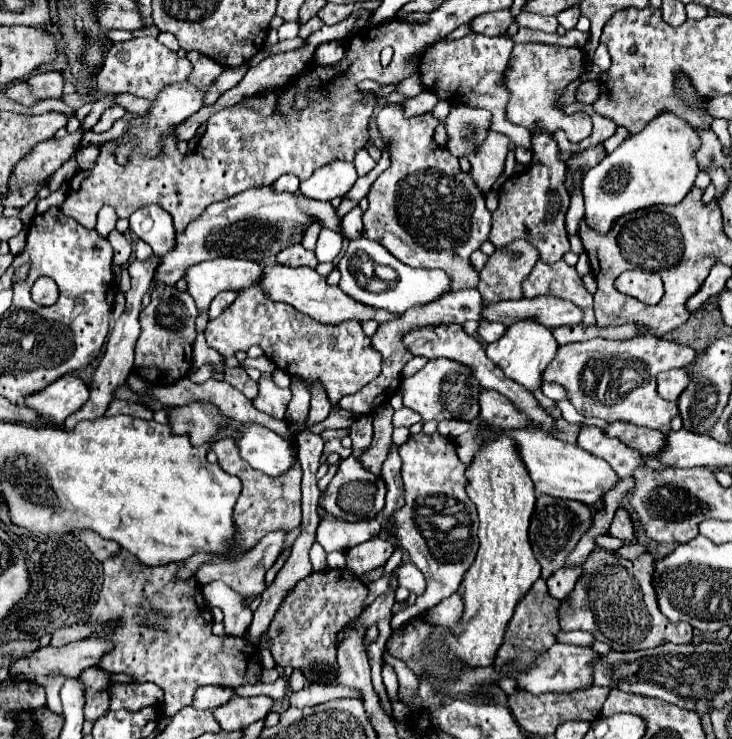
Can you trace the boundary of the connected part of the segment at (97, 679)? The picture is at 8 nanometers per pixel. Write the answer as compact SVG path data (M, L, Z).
M92 666L80 674L80 678L86 684L86 720L96 722L96 718L102 718L110 710L110 696L108 696L108 686L110 686L110 672Z

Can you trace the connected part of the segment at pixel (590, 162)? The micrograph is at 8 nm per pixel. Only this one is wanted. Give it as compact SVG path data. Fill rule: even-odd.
M598 144L598 146L592 146L592 148L588 148L588 150L584 150L584 152L580 152L580 154L576 154L572 160L568 160L568 180L566 180L566 188L570 188L570 182L572 182L572 170L576 170L576 168L584 168L584 172L588 172L592 166L596 166L602 158L604 158L606 154L604 154L604 146L602 144Z

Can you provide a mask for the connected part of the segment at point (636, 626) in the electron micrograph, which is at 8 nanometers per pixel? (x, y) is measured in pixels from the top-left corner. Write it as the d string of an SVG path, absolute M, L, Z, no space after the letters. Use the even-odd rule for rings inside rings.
M592 550L584 562L582 574L574 590L560 602L558 622L564 632L584 630L598 642L610 644L612 650L628 652L642 648L656 648L660 644L690 644L692 626L688 622L670 624L656 604L656 592L652 586L654 556L640 554L636 560L626 560L608 550ZM620 566L626 574L608 574L604 568Z

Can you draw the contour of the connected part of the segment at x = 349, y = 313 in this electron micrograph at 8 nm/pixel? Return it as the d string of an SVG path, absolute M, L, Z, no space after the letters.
M266 266L264 274L258 282L258 286L264 290L264 294L268 294L268 298L272 298L274 302L284 302L294 306L296 310L300 310L302 314L312 316L314 320L322 322L322 324L336 324L336 322L344 322L344 320L376 320L376 322L386 322L396 318L394 314L386 312L386 310L376 310L370 306L364 306L360 302L354 302L350 296L342 294L342 290L338 286L328 286L326 278L320 276L314 268L290 268L290 266Z

